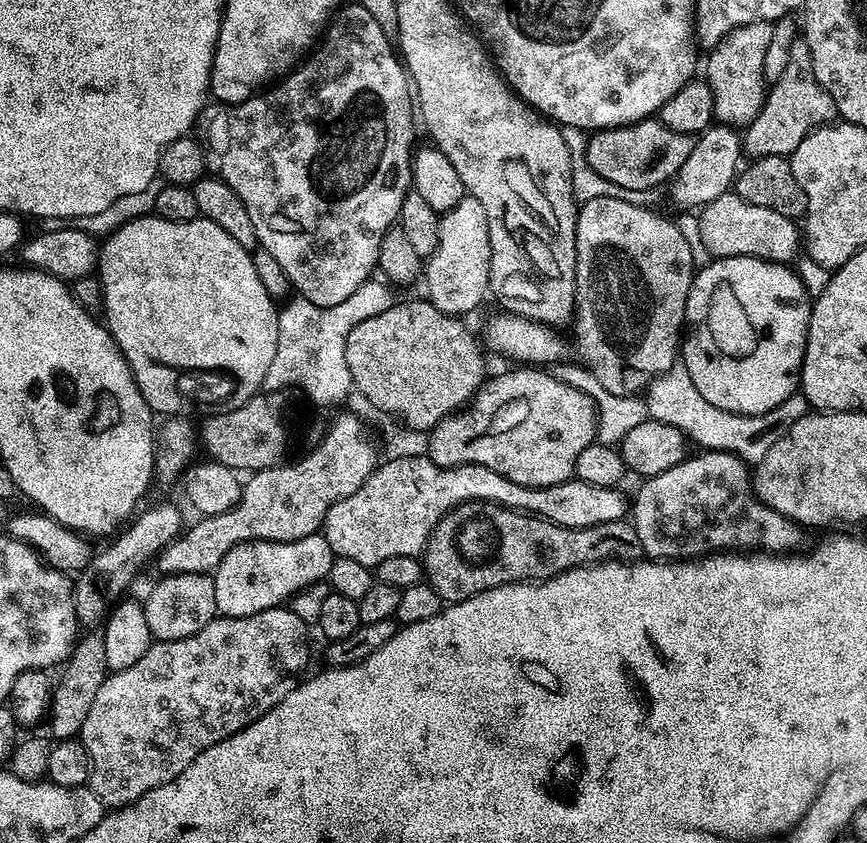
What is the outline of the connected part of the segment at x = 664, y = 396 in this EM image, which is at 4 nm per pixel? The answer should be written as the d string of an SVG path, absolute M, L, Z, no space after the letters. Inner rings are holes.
M677 366L665 376L661 376L651 388L647 389L646 401L648 415L658 422L666 422L666 426L674 426L689 441L701 444L701 449L709 452L734 452L741 460L755 466L766 454L770 454L774 442L791 433L794 422L798 418L809 415L810 405L803 394L794 394L786 398L774 410L757 416L734 414L730 410L718 410L711 402L706 402L702 394L698 394L698 386L690 378L684 367Z

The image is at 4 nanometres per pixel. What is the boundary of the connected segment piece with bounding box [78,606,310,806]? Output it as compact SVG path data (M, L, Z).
M288 606L262 610L260 613L250 614L249 617L217 615L209 624L204 624L202 630L198 630L186 638L157 639L146 650L146 654L142 654L142 658L138 658L138 662L134 662L134 666L126 666L121 672L109 674L102 682L102 690L98 690L94 703L91 704L90 710L86 714L86 722L82 722L82 730L78 737L86 750L88 762L92 766L88 775L88 784L92 791L98 793L100 801L106 806L134 804L138 798L142 798L142 794L146 794L166 782L176 780L178 774L182 774L182 770L186 770L186 766L190 766L190 762L194 762L194 758L198 758L198 754L202 754L210 746L238 734L238 730L242 730L258 718L262 718L262 714L266 714L274 706L278 706L278 702L282 702L282 698L286 698L286 694L290 694L290 690L294 690L296 685L301 683L302 677L305 675L304 667L308 664L308 632L310 632L309 625L304 624L302 618L298 618L298 614L294 614L291 607Z

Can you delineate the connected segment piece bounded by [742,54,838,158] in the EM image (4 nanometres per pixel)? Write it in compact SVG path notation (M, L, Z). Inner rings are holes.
M794 54L790 58L790 66L786 66L782 78L778 78L778 82L767 89L762 110L758 114L758 118L754 118L752 123L747 125L742 144L747 155L749 152L749 157L752 158L758 156L791 157L792 151L796 149L798 142L802 142L802 138L806 138L814 128L822 128L825 124L835 121L837 116L834 98L828 95L816 81L811 58L807 54Z

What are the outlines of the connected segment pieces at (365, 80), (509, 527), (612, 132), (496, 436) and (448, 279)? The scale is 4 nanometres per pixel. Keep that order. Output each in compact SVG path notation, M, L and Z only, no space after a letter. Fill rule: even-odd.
M354 2L349 8L341 7L335 19L327 25L326 35L319 47L299 67L287 73L279 82L273 83L267 90L261 91L240 104L226 105L216 102L205 107L202 113L202 125L204 124L204 132L208 137L203 137L202 143L207 171L227 182L234 190L234 194L238 194L238 198L246 202L246 210L254 222L259 247L270 250L270 254L274 254L278 266L282 266L282 270L288 276L289 285L293 289L297 288L300 291L297 293L314 306L329 308L346 302L346 298L350 298L350 294L354 294L358 286L365 284L377 271L379 250L384 235L392 225L399 221L402 202L413 187L412 112L414 116L414 92L410 87L410 77L401 57L393 41L360 2Z
M473 502L453 509L428 540L428 547L422 554L427 583L440 595L441 601L455 602L468 600L474 594L482 594L491 588L501 588L503 584L523 584L549 580L560 576L572 568L587 568L605 562L640 562L645 559L642 538L638 538L636 528L627 519L602 522L589 528L563 528L540 516L529 516L502 508L497 504Z
M658 118L639 120L637 124L621 124L619 128L601 128L593 131L588 140L588 164L595 175L606 182L614 182L614 186L622 186L633 194L640 194L647 188L656 188L668 179L675 177L682 170L686 158L690 158L690 150L694 150L696 140L687 132L670 130Z
M532 366L513 368L516 368L513 372L504 372L481 384L467 407L444 417L432 429L427 437L428 459L443 468L457 468L463 464L486 466L510 478L510 482L531 488L554 486L573 479L578 454L582 454L582 450L586 450L586 446L597 439L595 402L581 390L565 384L559 375L551 376L548 373L551 371L537 370Z
M465 195L456 206L447 209L439 217L440 240L436 252L427 257L427 299L438 310L449 316L463 317L472 312L489 295L490 270L492 269L492 246L488 233L488 214L478 198Z

